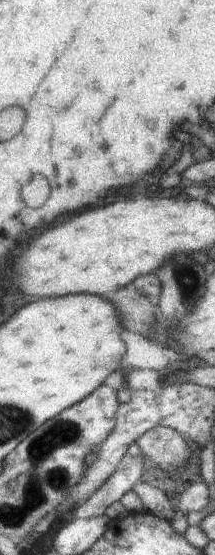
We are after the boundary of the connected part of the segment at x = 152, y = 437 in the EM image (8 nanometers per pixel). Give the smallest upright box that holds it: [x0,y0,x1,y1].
[136,426,191,475]

